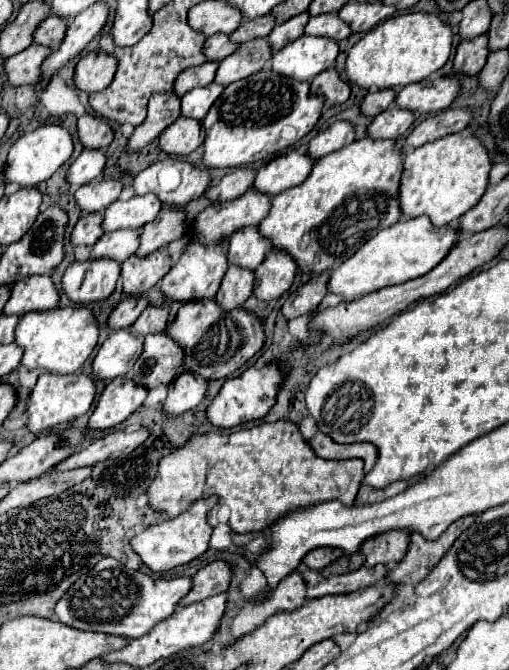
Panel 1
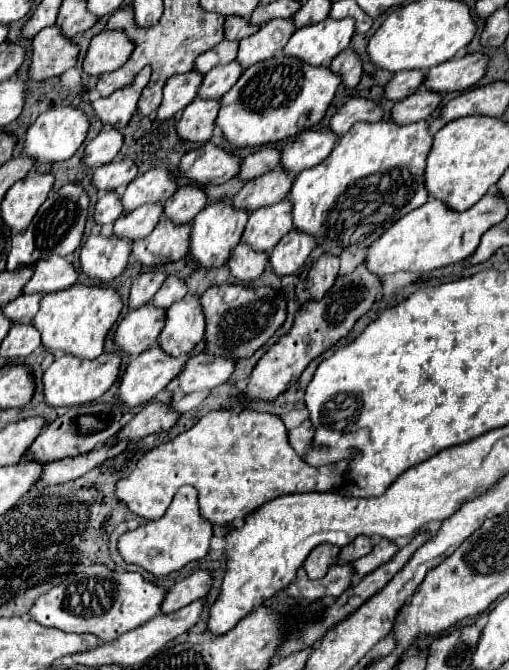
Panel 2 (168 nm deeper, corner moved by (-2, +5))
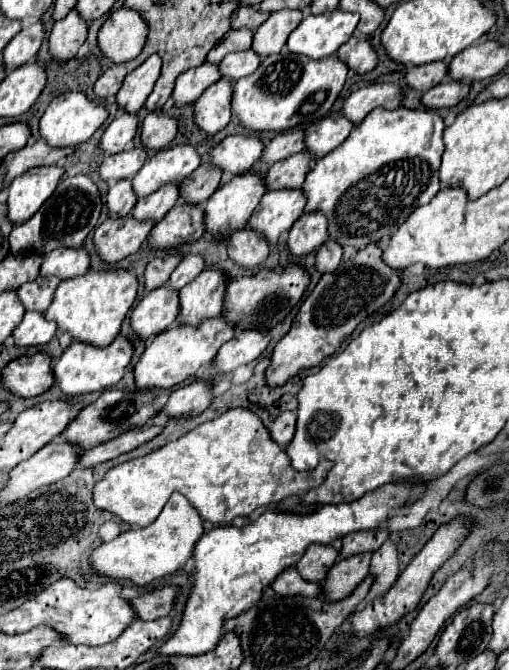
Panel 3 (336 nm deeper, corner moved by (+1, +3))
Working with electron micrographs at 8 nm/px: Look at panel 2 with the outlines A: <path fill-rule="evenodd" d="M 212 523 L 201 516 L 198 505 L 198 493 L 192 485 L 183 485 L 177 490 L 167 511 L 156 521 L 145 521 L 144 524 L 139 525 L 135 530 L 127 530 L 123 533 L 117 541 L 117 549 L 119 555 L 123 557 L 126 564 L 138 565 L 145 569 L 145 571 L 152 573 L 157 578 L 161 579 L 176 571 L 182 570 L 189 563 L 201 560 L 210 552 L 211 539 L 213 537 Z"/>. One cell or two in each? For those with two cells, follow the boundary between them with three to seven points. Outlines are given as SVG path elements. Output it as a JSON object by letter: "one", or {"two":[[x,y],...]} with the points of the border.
{"A":"one"}

